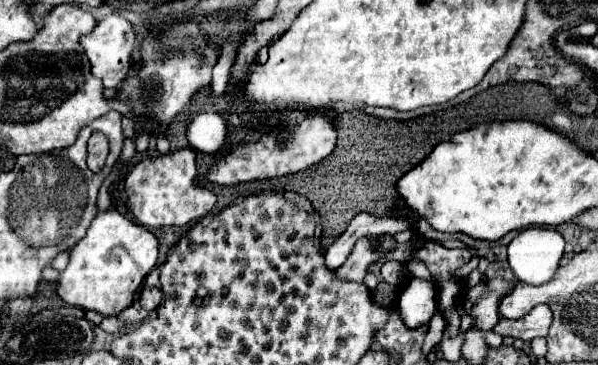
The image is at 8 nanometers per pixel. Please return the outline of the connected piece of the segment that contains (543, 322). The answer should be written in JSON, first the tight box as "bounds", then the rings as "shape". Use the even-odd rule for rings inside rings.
{"bounds":[493,305,551,341],"shape":[[[537,305],[525,317],[517,319],[517,321],[501,319],[493,327],[493,331],[501,337],[531,341],[535,337],[547,337],[549,327],[551,327],[551,309],[547,305]]]}

